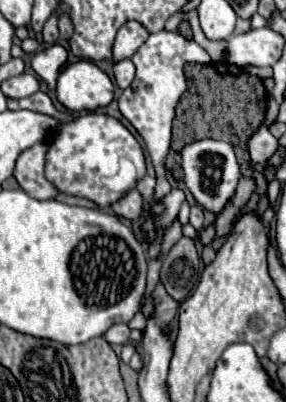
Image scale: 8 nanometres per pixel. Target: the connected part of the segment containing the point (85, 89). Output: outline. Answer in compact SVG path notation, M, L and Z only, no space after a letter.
M77 60L61 70L55 94L67 110L91 112L113 100L113 82L91 60Z

